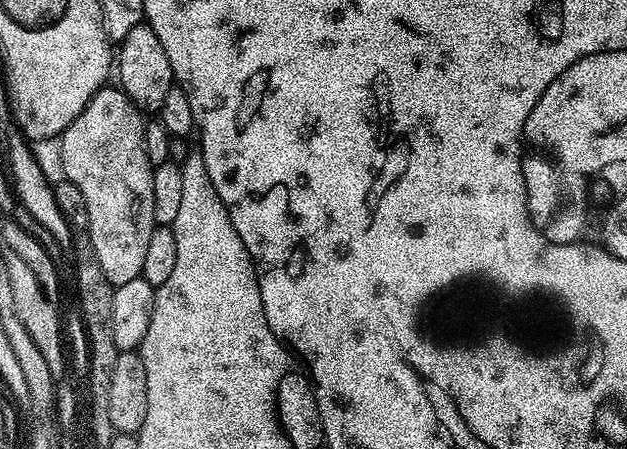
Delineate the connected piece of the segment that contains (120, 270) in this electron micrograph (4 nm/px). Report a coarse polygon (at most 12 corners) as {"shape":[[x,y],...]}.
{"shape":[[101,88],[58,139],[98,264],[141,277],[156,229],[145,119]]}

